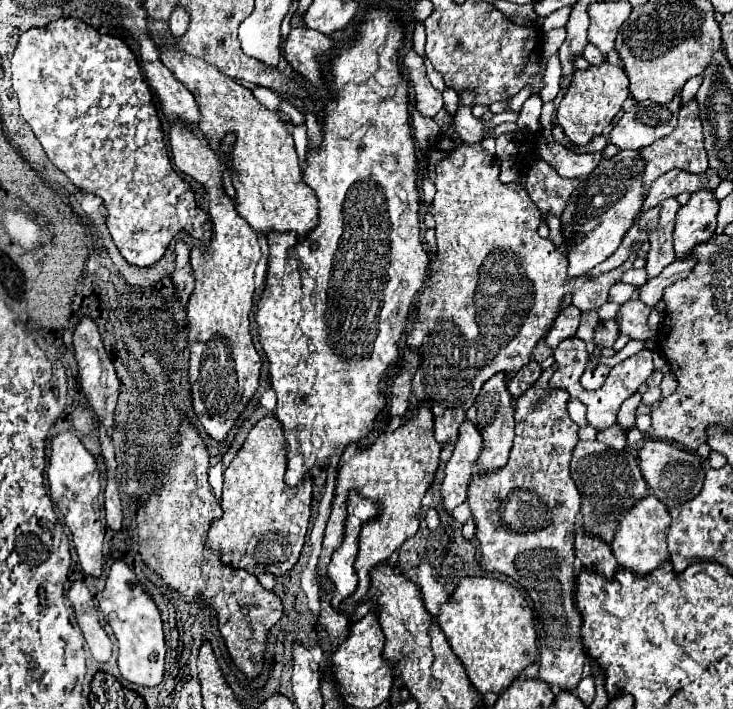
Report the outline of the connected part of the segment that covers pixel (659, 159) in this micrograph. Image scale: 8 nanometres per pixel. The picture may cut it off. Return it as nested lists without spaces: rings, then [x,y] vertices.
[[[689,101],[681,105],[679,111],[679,123],[673,129],[673,133],[669,137],[663,137],[659,141],[655,141],[653,145],[645,147],[639,151],[639,157],[645,161],[645,171],[643,171],[643,197],[649,193],[651,183],[671,171],[671,169],[685,169],[689,173],[705,173],[707,171],[707,153],[703,147],[703,133],[701,133],[701,119],[699,119],[699,107],[697,101]]]

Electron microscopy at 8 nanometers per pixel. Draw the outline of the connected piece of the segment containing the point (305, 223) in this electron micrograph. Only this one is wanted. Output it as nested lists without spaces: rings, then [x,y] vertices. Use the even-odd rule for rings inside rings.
[[[167,45],[159,49],[159,57],[177,77],[177,81],[191,89],[201,111],[199,127],[207,143],[217,149],[219,141],[225,135],[235,135],[227,167],[231,171],[231,181],[237,191],[237,213],[253,229],[259,229],[263,233],[295,231],[301,241],[301,237],[305,237],[305,233],[309,233],[317,225],[317,199],[303,181],[303,173],[299,169],[297,153],[293,147],[293,137],[285,129],[277,113],[265,109],[247,87],[239,85],[235,79],[225,77],[215,65],[203,59],[191,57]]]

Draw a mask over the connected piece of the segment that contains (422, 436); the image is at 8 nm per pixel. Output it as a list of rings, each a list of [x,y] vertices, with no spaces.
[[[419,403],[417,413],[411,419],[407,419],[399,429],[395,429],[389,435],[383,433],[375,441],[373,447],[357,451],[347,463],[341,465],[339,477],[337,477],[335,499],[333,499],[333,511],[331,511],[331,517],[327,521],[327,529],[325,529],[323,553],[321,553],[319,565],[317,565],[317,571],[319,571],[321,577],[325,575],[325,563],[329,563],[331,553],[337,549],[337,545],[341,545],[343,527],[345,527],[343,523],[345,523],[347,493],[349,491],[361,491],[363,497],[367,497],[371,501],[379,501],[381,503],[381,513],[379,513],[377,519],[365,523],[363,529],[361,529],[361,547],[359,547],[359,555],[357,555],[357,577],[359,577],[357,591],[349,599],[345,599],[345,603],[341,605],[341,611],[335,611],[329,605],[329,593],[323,593],[323,597],[321,597],[319,623],[327,629],[329,637],[319,639],[319,647],[329,657],[333,655],[337,645],[349,635],[349,627],[351,627],[349,625],[349,615],[355,613],[363,593],[367,593],[369,585],[371,585],[369,571],[377,563],[387,561],[391,557],[391,553],[397,551],[407,537],[413,537],[417,533],[419,515],[421,515],[421,499],[423,499],[425,491],[429,489],[429,485],[433,483],[433,477],[437,473],[439,451],[441,451],[441,445],[433,437],[431,409],[425,403]]]

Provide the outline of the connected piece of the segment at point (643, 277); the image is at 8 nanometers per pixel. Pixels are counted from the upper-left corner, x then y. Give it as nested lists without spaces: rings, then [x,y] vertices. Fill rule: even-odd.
[[[629,269],[621,275],[619,279],[621,283],[629,283],[629,285],[635,285],[635,287],[641,287],[645,281],[647,281],[647,273],[645,269]]]

